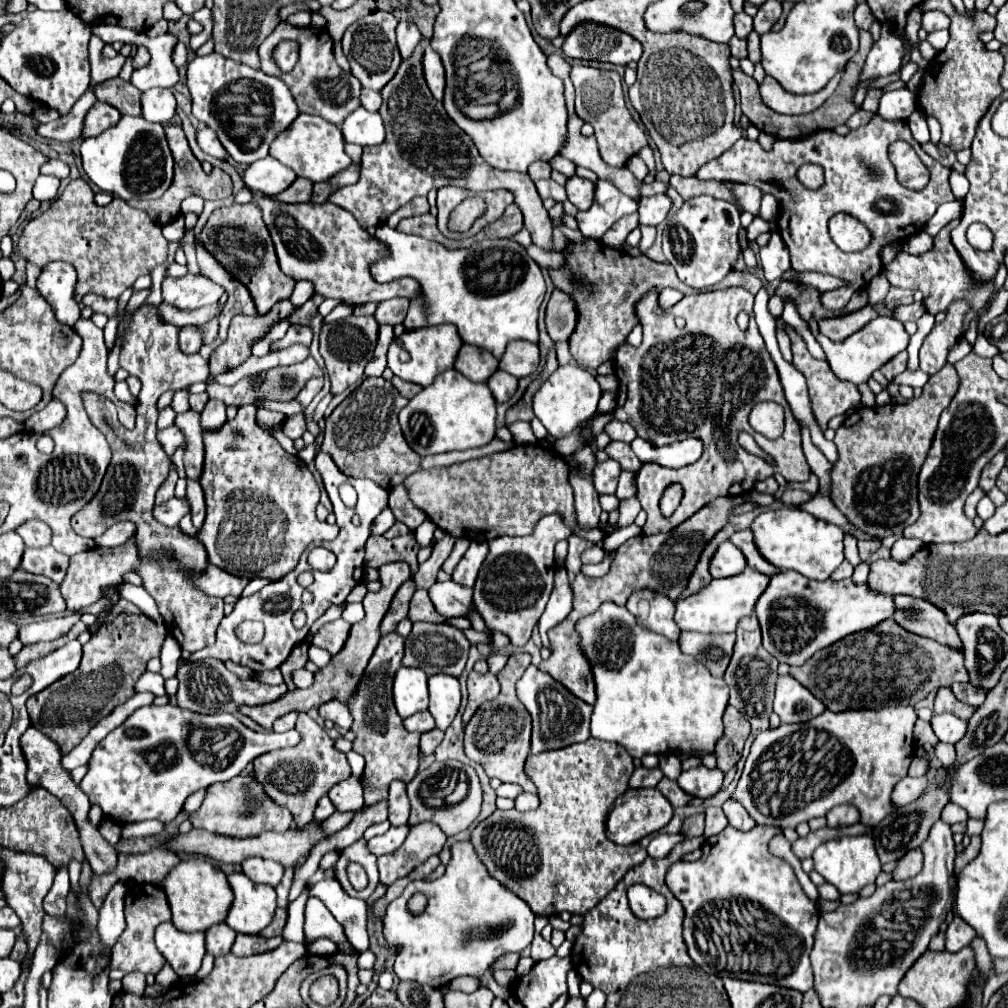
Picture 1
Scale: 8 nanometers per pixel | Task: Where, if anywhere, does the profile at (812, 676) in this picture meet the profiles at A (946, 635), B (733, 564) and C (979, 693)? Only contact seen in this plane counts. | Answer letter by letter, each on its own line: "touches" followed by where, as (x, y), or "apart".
A: touches (923, 636)
B: apart
C: touches (959, 681)

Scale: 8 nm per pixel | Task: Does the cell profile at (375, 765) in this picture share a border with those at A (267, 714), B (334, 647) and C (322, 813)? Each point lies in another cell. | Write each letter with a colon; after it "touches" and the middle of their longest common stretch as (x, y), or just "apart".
A: touches (364, 669)
B: apart
C: apart

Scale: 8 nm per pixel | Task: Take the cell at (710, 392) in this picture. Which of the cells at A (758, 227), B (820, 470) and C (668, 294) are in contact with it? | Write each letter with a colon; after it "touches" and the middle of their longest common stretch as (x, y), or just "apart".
A: apart
B: touches (803, 451)
C: touches (668, 307)

